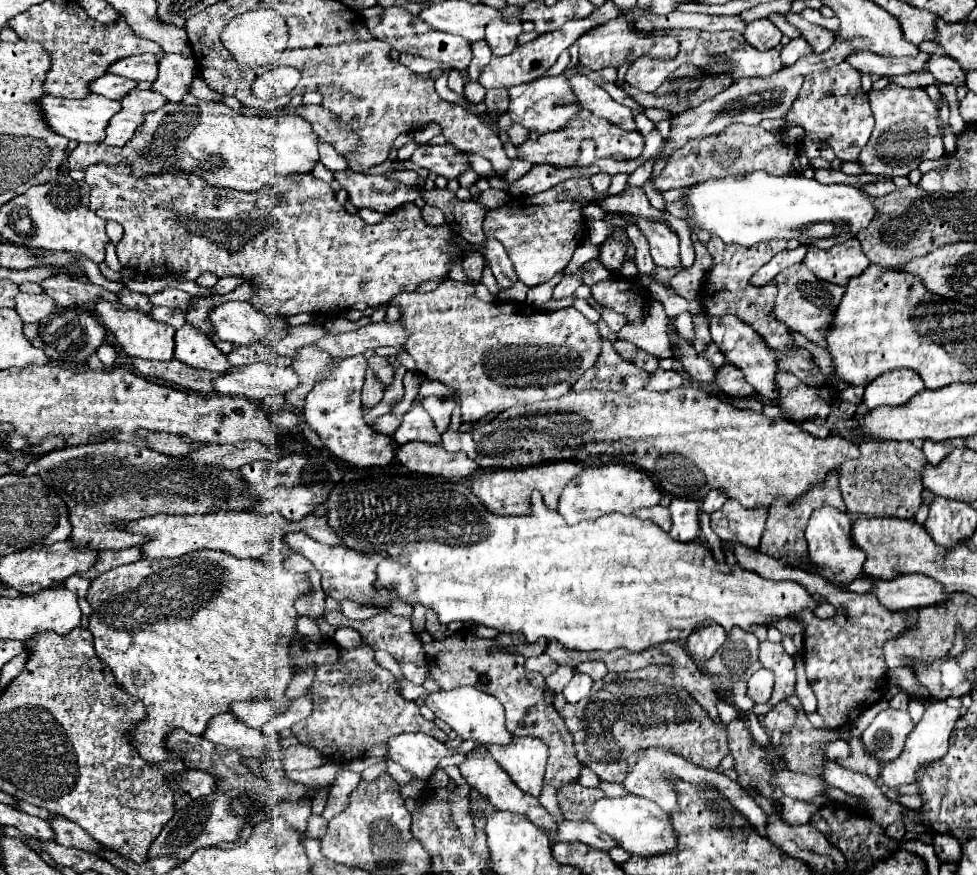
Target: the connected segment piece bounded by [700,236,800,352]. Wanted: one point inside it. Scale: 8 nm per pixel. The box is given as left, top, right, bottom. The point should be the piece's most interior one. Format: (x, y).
(727, 290)

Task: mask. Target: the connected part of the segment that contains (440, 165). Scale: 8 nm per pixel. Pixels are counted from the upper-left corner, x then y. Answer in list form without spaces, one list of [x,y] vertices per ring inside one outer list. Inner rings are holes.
[[[452,144],[446,146],[420,146],[412,162],[420,168],[426,168],[438,176],[444,176],[448,180],[458,180],[466,170],[470,170],[470,158],[468,154],[460,152]]]

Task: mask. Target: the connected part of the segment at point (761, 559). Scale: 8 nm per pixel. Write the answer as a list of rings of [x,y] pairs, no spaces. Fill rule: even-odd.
[[[732,546],[736,562],[748,570],[770,580],[794,580],[802,584],[810,594],[818,594],[838,608],[836,616],[830,620],[820,620],[812,610],[804,610],[796,618],[804,626],[804,666],[806,678],[818,700],[818,714],[824,718],[826,728],[842,728],[854,716],[862,714],[868,706],[878,702],[886,692],[888,668],[884,662],[882,646],[888,640],[898,638],[906,630],[916,628],[916,608],[908,610],[888,610],[872,594],[854,594],[848,590],[832,590],[824,578],[810,574],[800,568],[792,568],[782,560],[766,556],[758,550],[748,550],[746,546]]]

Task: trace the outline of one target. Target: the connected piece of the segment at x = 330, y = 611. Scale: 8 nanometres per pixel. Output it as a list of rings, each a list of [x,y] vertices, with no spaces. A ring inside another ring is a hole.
[[[332,598],[326,600],[326,612],[324,612],[324,618],[326,618],[332,626],[336,626],[336,628],[340,628],[340,626],[350,626],[350,620],[344,618],[344,616],[340,614],[340,606],[338,606],[338,602],[334,602]]]

